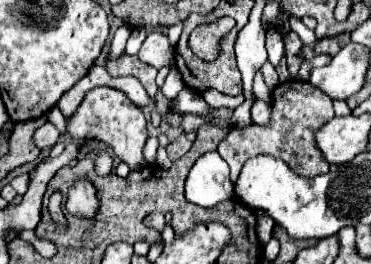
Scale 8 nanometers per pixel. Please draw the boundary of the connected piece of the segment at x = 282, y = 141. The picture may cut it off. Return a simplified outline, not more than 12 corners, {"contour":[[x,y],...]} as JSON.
{"contour":[[310,82],[272,90],[264,126],[230,130],[218,146],[236,182],[256,154],[282,156],[296,174],[328,172],[314,146],[334,118]]}

